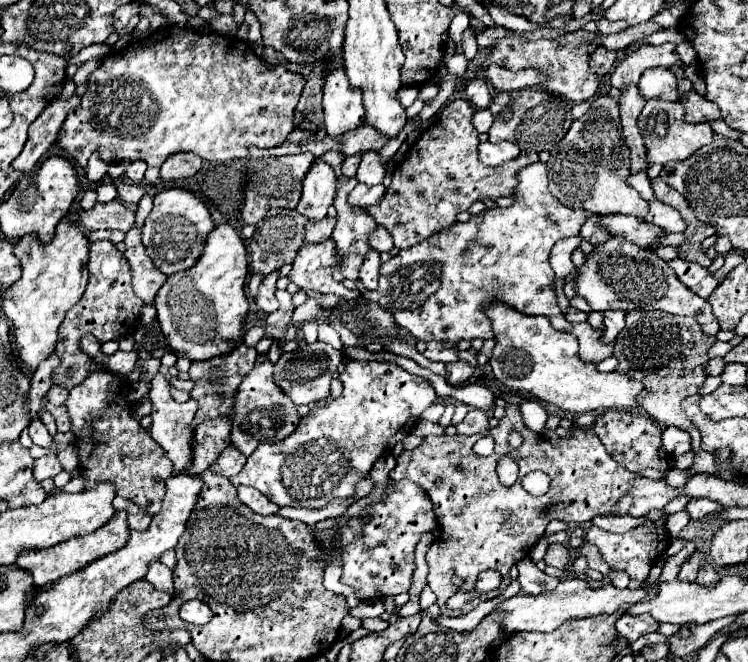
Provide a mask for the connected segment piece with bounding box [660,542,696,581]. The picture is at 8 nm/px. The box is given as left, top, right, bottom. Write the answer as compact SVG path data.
M689 542L688 547L684 547L680 553L668 557L664 561L664 567L662 567L662 573L660 573L660 581L676 581L678 579L678 573L680 573L680 565L692 555L692 551L696 549L694 542Z

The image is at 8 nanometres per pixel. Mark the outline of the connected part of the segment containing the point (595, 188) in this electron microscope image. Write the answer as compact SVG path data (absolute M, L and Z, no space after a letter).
M608 95L596 97L590 111L572 123L560 145L550 151L546 169L550 191L562 205L574 209L582 207L590 215L618 213L634 215L638 219L644 219L648 215L648 203L628 183L630 149L622 133L618 105L610 101Z

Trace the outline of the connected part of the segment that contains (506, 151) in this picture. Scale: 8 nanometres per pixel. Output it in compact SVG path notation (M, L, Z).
M486 141L486 143L478 145L478 155L480 155L480 161L484 165L496 167L496 165L502 165L502 163L512 161L514 157L518 157L520 155L520 147L512 145L508 141L502 141L502 143L496 143L496 145Z

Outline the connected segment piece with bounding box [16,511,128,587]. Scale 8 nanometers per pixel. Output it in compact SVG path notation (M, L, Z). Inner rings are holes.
M118 511L118 513L114 513L114 517L106 525L102 525L100 529L96 529L96 531L92 531L88 535L70 537L68 541L62 541L62 543L58 543L54 547L46 547L46 549L24 549L24 551L20 551L20 557L16 557L16 565L32 575L32 581L34 581L36 587L46 587L50 583L56 583L64 575L74 573L78 569L86 567L88 563L92 563L92 561L120 549L126 541L128 541L126 513Z

